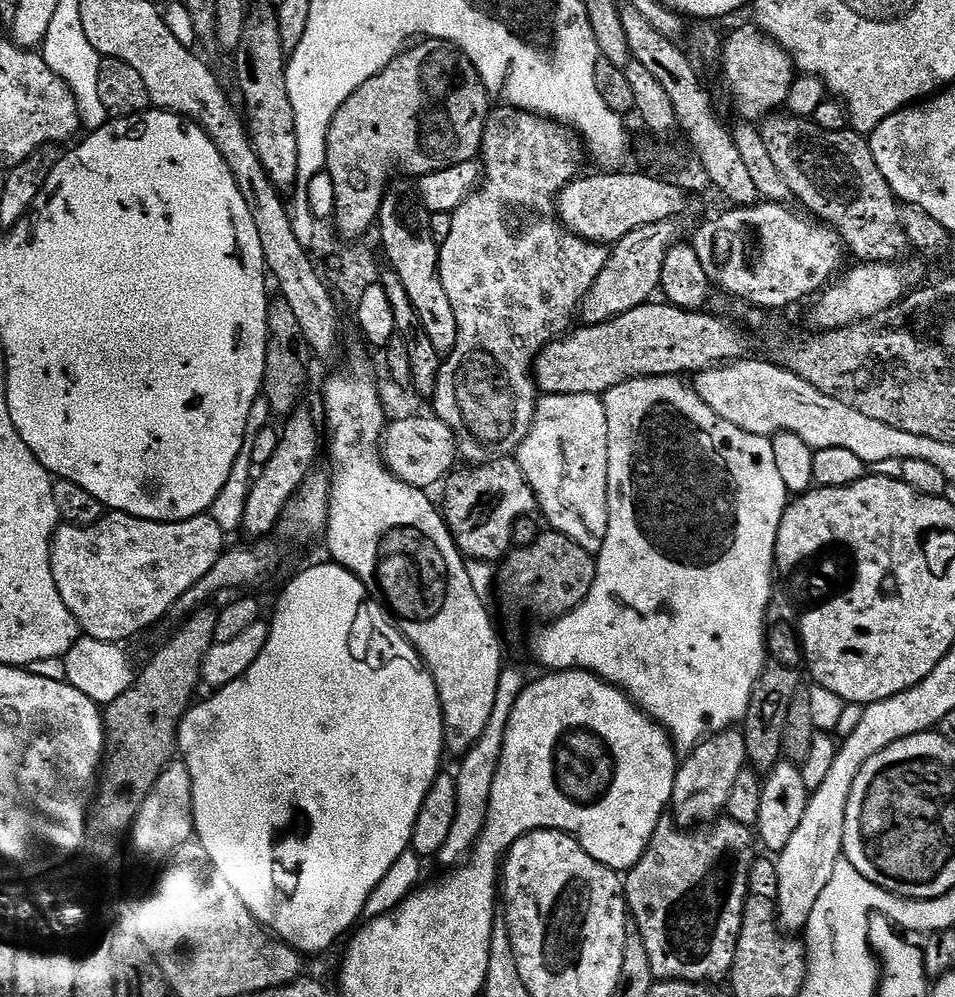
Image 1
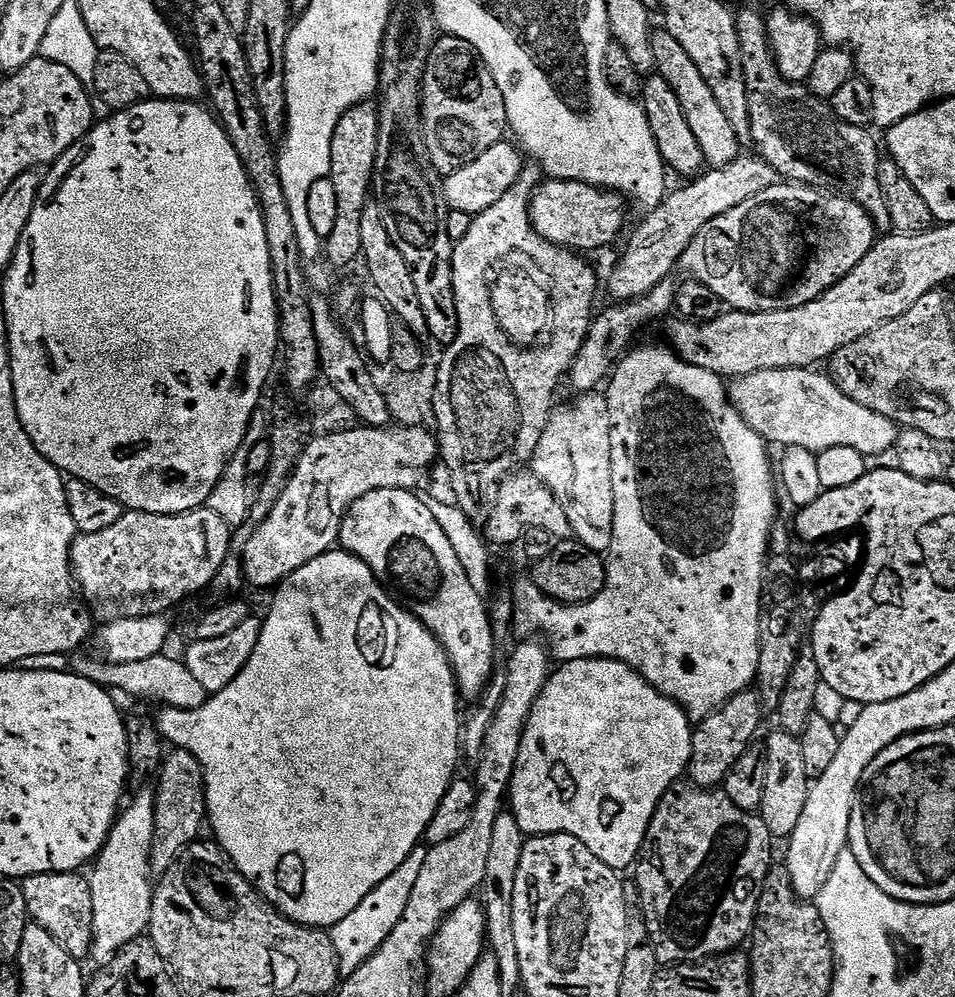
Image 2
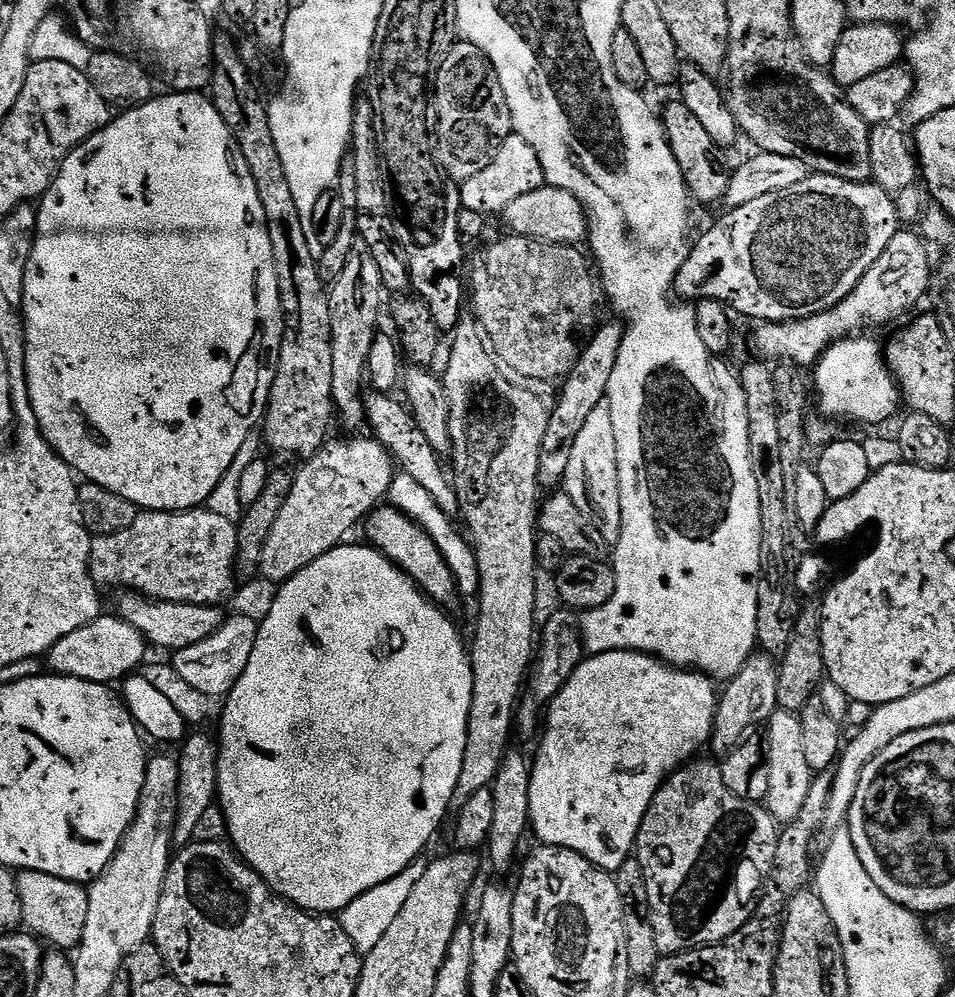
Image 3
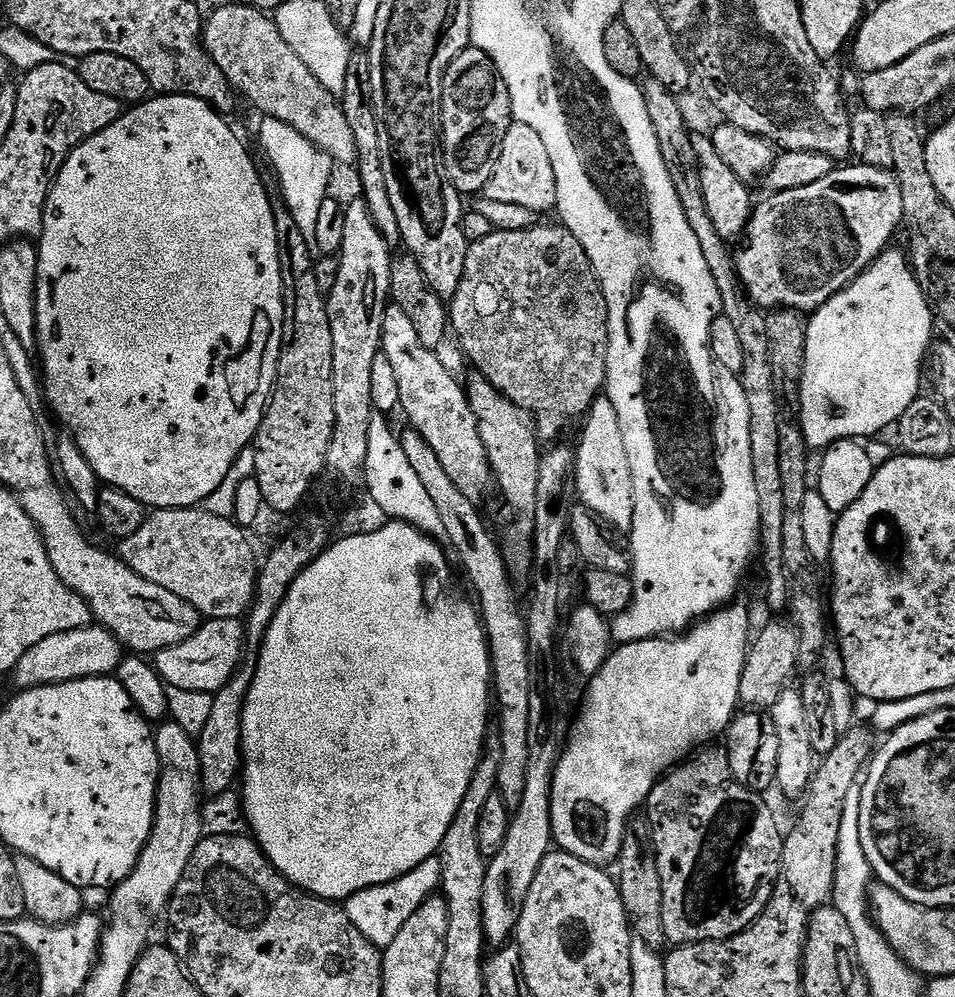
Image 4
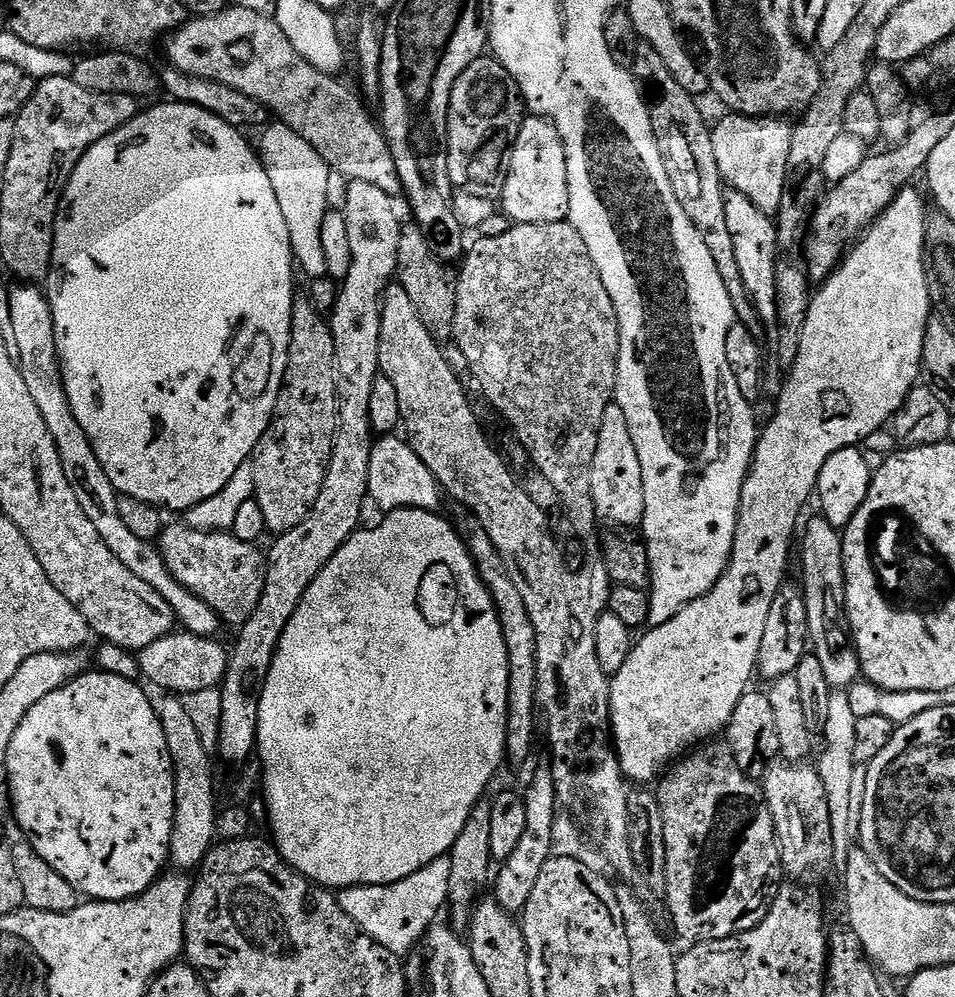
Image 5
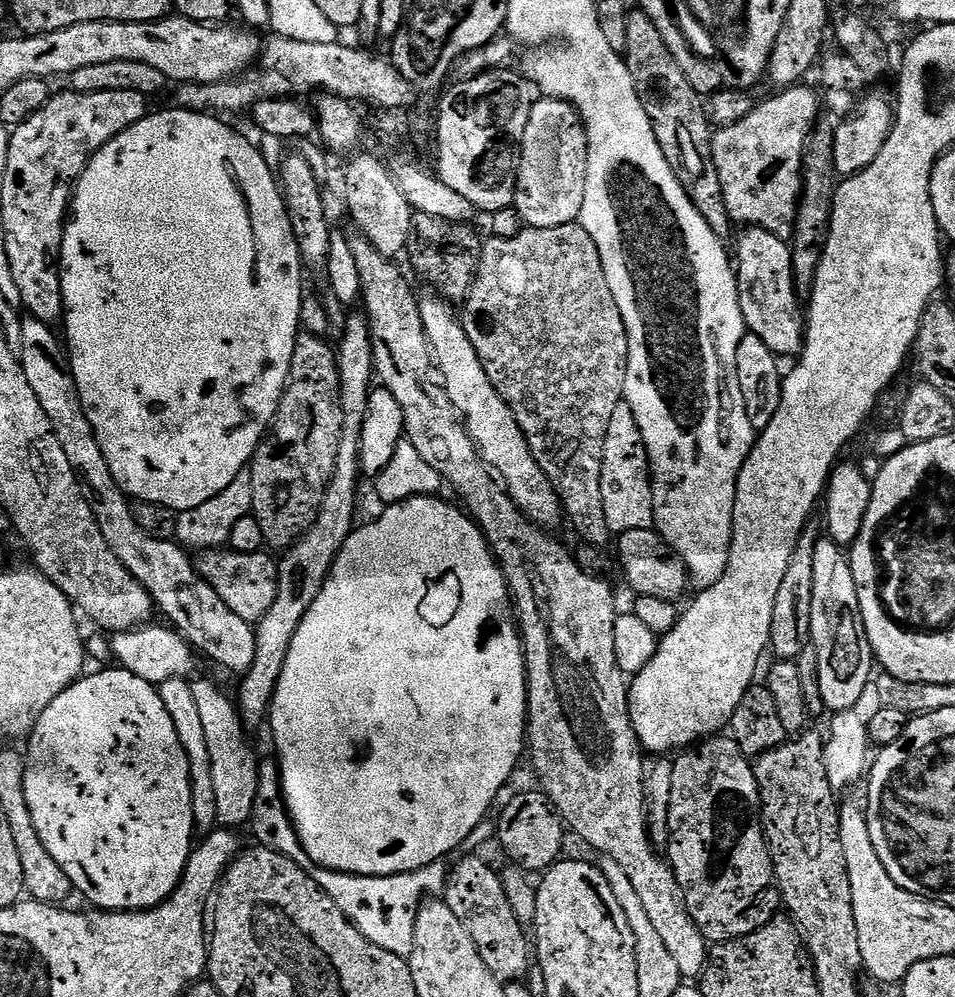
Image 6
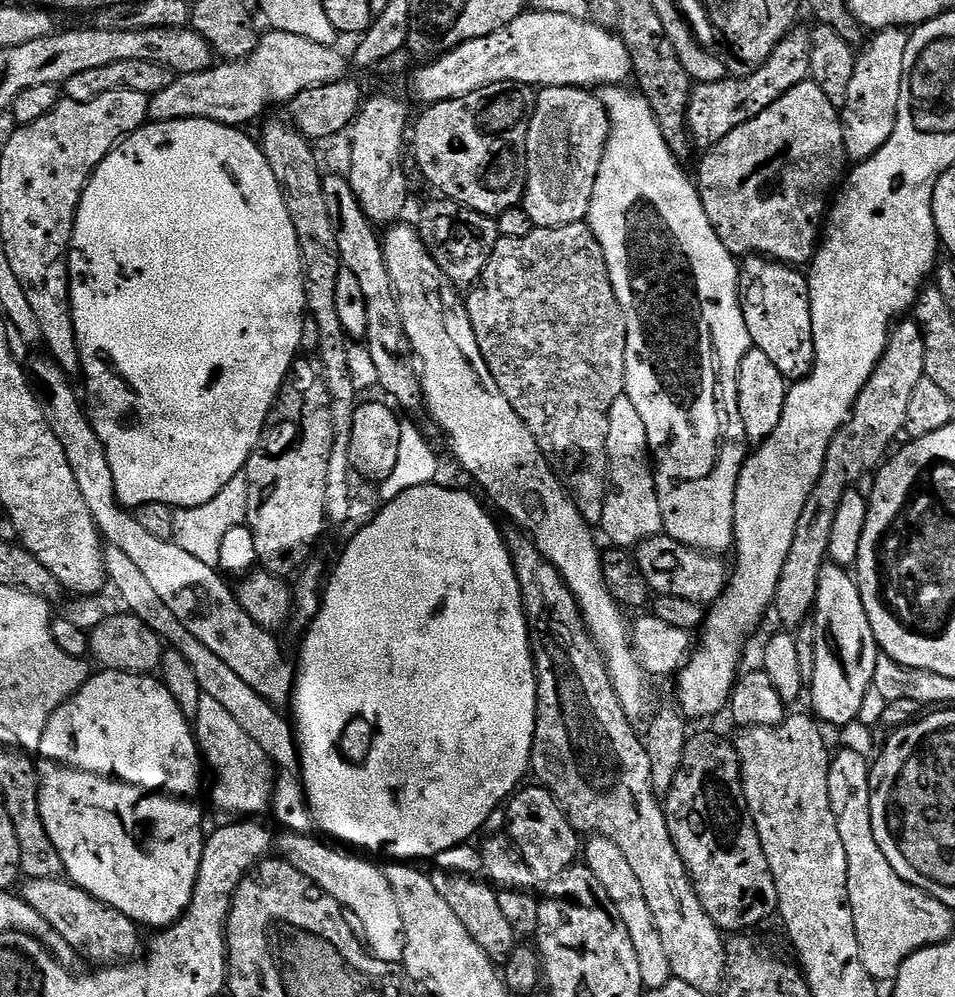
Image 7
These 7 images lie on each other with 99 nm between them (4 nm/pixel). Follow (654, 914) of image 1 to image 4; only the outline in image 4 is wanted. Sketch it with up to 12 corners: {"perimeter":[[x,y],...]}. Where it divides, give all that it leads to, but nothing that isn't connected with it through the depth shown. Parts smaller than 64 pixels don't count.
{"perimeter":[[708,746],[646,819],[669,945],[764,912],[784,836]]}

